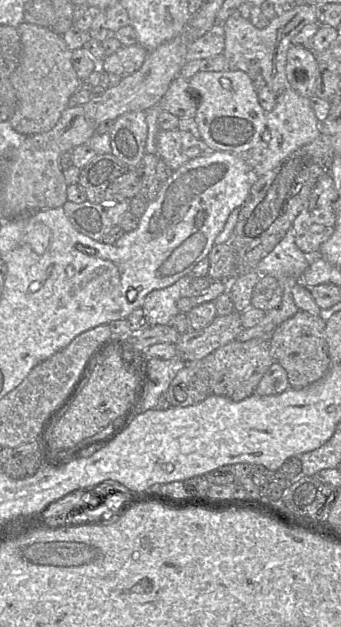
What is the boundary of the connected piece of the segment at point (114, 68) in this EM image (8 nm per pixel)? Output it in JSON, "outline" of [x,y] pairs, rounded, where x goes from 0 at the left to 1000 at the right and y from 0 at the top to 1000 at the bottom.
{"outline":[[[408,69],[358,73],[337,85],[308,91],[290,100],[290,110],[299,115],[367,124],[413,108],[434,85],[431,78]]]}

